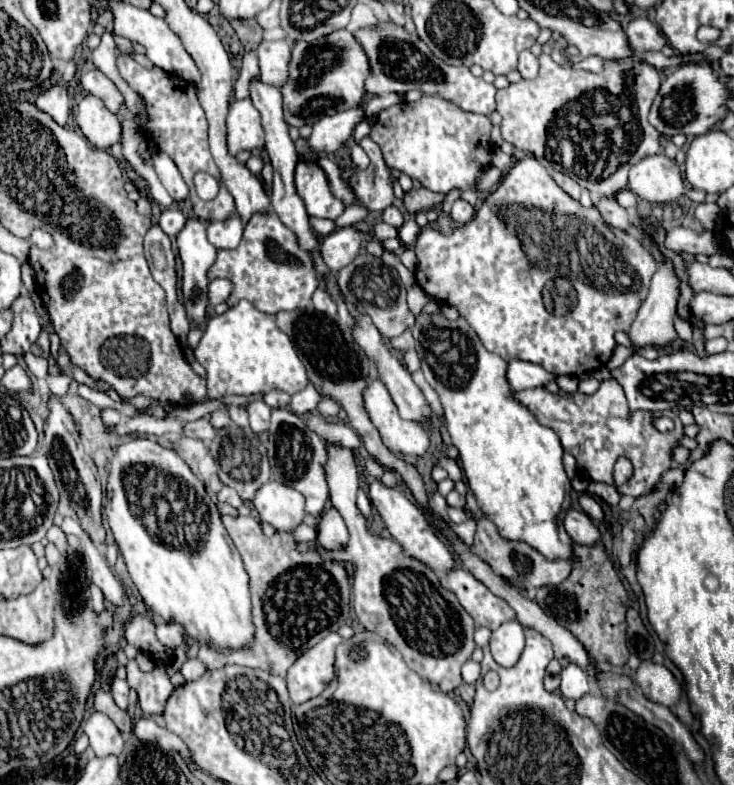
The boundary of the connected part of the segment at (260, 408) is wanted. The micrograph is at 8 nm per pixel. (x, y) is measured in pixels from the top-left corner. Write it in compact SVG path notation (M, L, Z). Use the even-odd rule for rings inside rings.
M260 400L252 402L250 408L248 408L250 428L252 428L254 432L264 432L264 430L268 430L268 426L270 426L270 412L272 412L272 410L270 410L264 402L260 402Z

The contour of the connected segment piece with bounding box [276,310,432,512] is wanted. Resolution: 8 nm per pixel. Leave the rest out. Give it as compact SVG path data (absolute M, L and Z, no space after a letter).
M302 310L278 312L276 314L276 324L292 340L302 364L306 366L310 384L314 384L316 390L322 396L328 396L328 398L332 398L334 402L340 404L340 408L348 416L350 426L358 432L358 436L360 436L364 448L368 450L368 454L372 458L376 458L384 468L400 474L402 482L408 486L408 490L416 498L418 506L432 512L430 504L428 504L428 492L424 488L422 476L416 470L416 466L408 464L406 460L402 460L394 452L390 452L382 444L376 426L372 426L372 422L370 422L370 416L368 416L368 412L364 408L364 390L368 386L368 372L370 372L372 364L370 364L370 358L364 354L364 350L358 346L358 342L354 342L350 336L342 334L342 330L336 326L336 322L330 320L326 314L318 316L318 314L308 314L308 312L302 312Z

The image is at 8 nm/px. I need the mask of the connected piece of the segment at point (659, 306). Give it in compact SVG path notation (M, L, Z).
M664 258L660 264L658 264L658 272L654 274L652 278L652 286L650 286L650 294L648 298L644 300L640 312L638 312L638 318L634 320L632 328L628 330L628 338L632 340L630 346L622 346L618 344L606 364L608 370L616 370L620 368L630 356L636 354L636 350L640 348L646 348L646 346L666 346L668 342L676 340L676 330L674 330L674 316L676 316L676 302L678 302L678 296L680 296L680 280L676 276L676 270L674 270L674 264L670 258Z

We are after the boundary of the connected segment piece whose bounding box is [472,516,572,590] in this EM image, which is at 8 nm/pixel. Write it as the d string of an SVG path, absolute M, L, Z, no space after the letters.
M482 516L478 520L478 530L476 530L476 536L474 536L472 552L478 554L484 562L488 562L498 576L506 578L510 584L514 584L516 588L524 588L524 590L560 584L568 578L568 574L572 570L572 560L546 560L532 546L528 546L524 542L512 542L512 540L502 538L496 530L496 524L488 516Z

